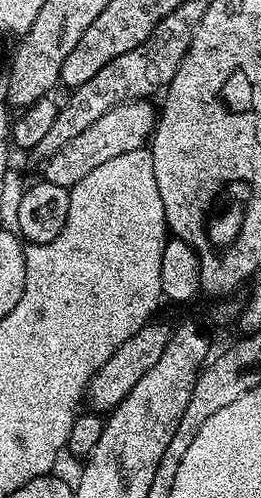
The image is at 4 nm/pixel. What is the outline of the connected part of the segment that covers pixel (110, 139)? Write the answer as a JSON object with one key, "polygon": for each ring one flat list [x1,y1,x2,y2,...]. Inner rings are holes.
{"polygon":[[129,100,115,107,111,107,105,115,100,116,87,131,82,131,75,139,48,161,44,162,44,180,51,183,59,183,59,187,72,189,83,175,95,171,107,159,115,159,118,155,127,155,127,151,146,148,147,142,153,136,153,126,157,124,159,116,152,100]]}

